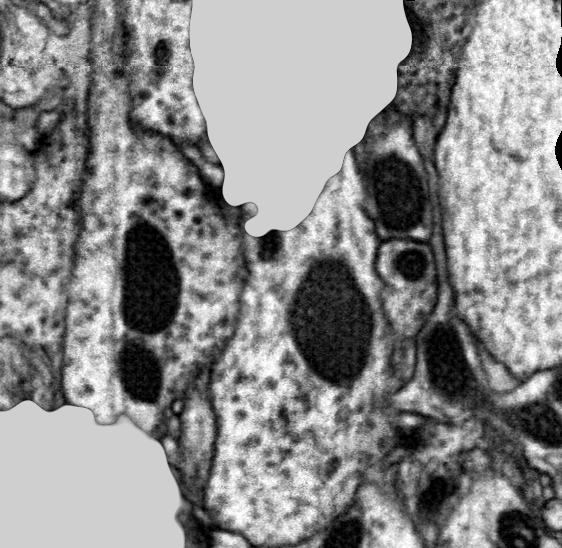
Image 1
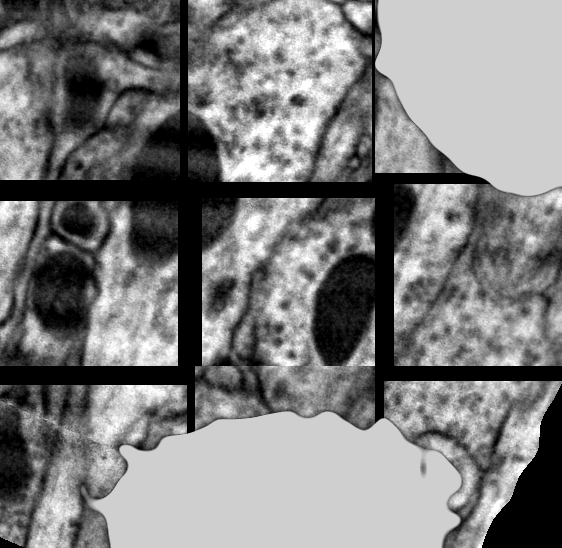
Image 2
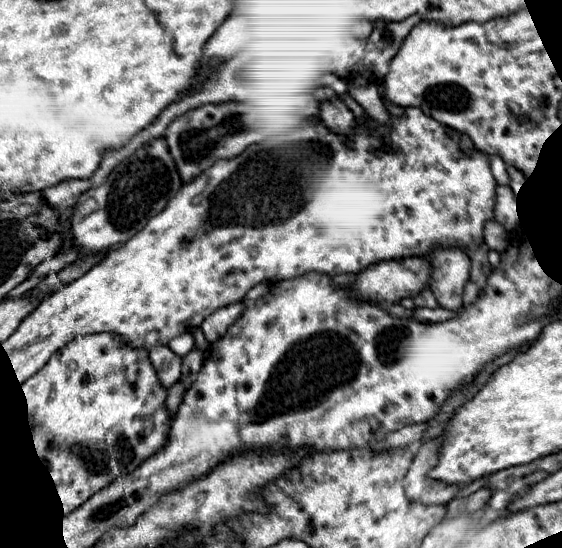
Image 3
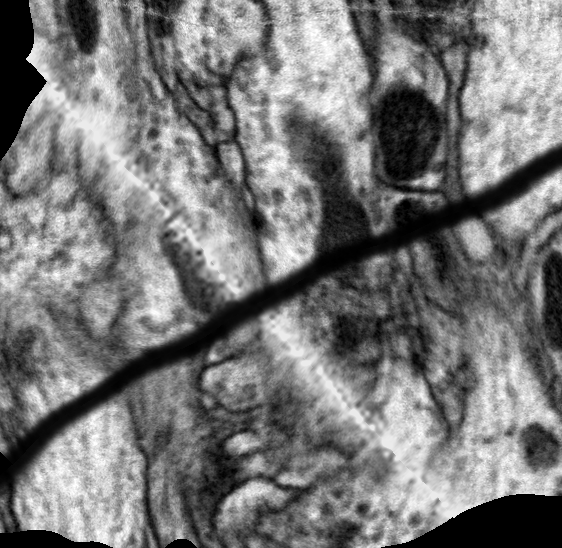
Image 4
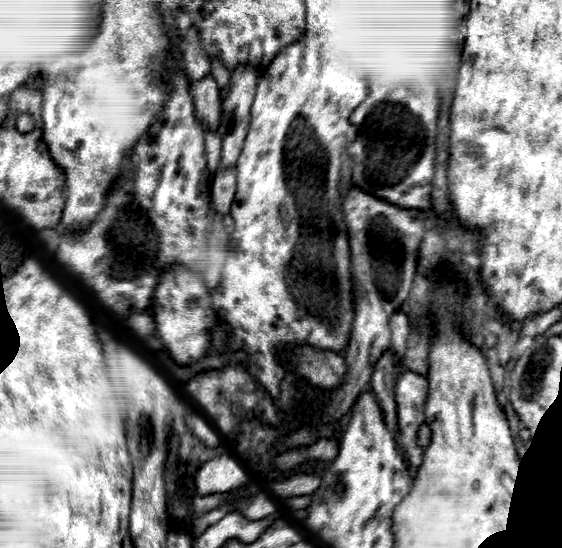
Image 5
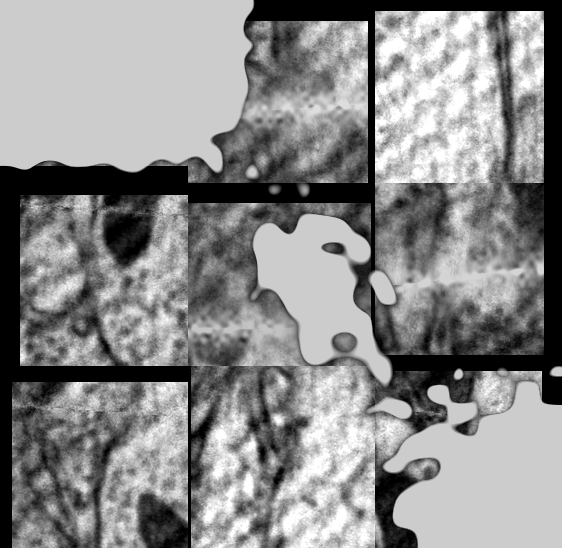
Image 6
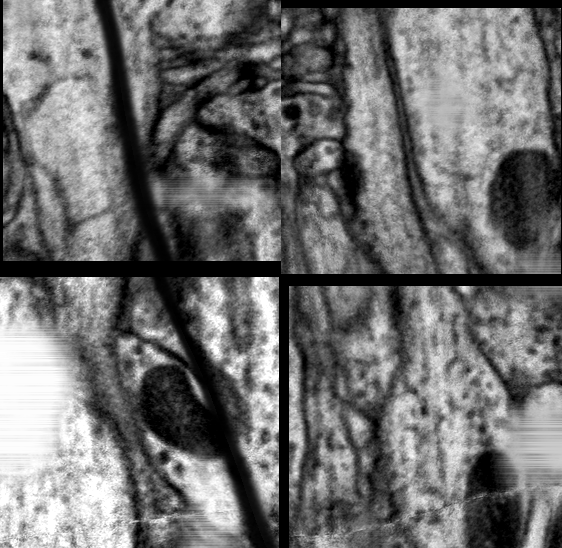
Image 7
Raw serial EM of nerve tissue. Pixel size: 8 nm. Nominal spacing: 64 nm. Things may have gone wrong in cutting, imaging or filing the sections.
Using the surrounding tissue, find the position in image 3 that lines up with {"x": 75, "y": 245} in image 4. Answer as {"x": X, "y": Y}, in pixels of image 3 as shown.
{"x": 337, "y": 491}

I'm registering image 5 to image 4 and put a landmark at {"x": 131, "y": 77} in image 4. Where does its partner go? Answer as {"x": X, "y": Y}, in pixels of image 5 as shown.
{"x": 140, "y": 71}

